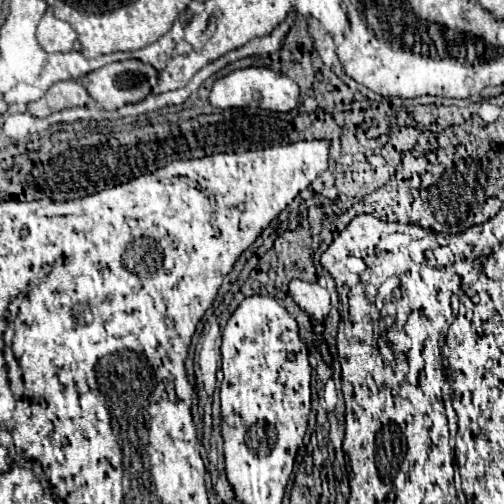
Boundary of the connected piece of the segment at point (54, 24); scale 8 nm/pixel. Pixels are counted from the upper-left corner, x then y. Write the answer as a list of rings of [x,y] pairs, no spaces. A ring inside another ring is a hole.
[[[50,8],[38,24],[38,40],[46,52],[70,52],[78,46],[74,28],[68,22],[56,18]]]

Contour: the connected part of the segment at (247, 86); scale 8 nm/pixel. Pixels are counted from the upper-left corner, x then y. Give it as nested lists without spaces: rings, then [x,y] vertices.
[[[242,68],[242,70],[234,70],[224,78],[218,78],[210,90],[210,104],[214,108],[246,108],[246,106],[254,106],[254,108],[262,108],[262,110],[274,110],[274,112],[290,112],[292,108],[298,106],[298,84],[294,80],[290,80],[288,76],[274,72],[270,68]]]

